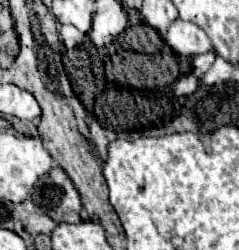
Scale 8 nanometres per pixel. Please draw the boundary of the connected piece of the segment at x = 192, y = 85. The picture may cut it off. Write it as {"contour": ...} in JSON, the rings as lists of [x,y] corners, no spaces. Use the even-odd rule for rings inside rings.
{"contour":[[[193,74],[191,76],[181,76],[173,86],[173,94],[176,97],[189,96],[191,92],[195,92],[197,84],[199,84],[199,80]]]}

